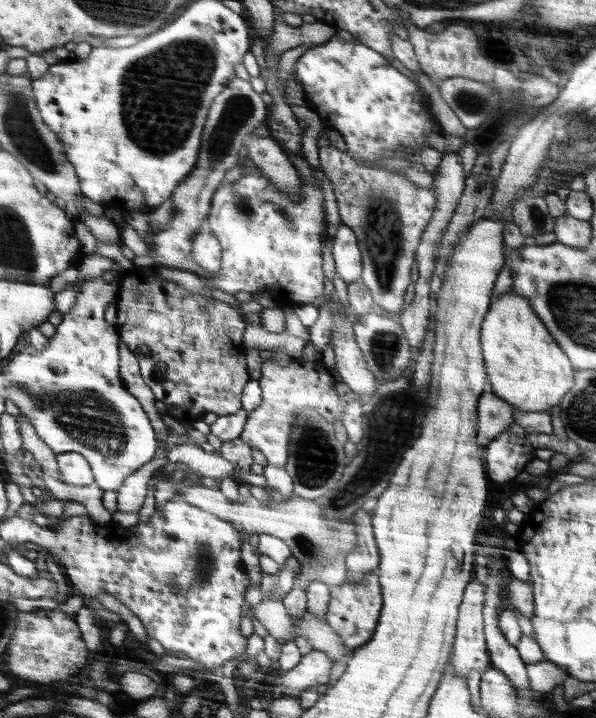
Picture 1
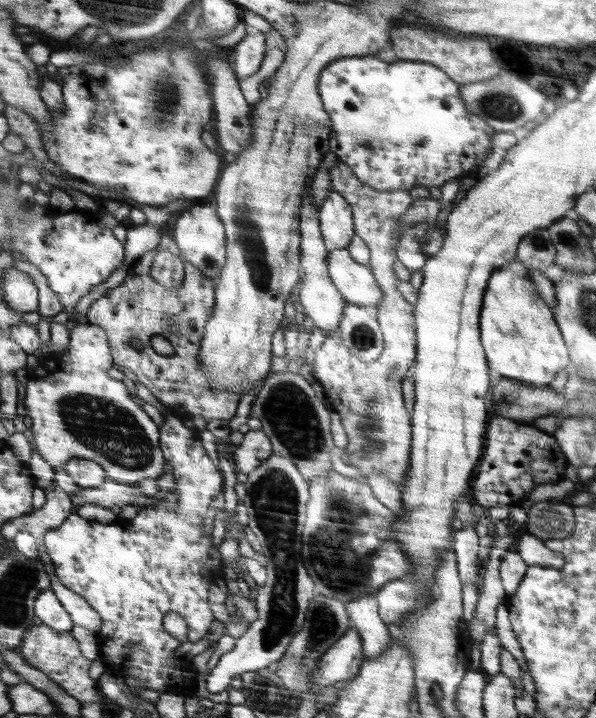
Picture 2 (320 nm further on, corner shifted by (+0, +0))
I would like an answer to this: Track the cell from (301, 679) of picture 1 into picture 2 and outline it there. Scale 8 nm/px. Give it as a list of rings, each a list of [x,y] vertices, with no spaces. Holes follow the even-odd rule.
[[[348,629],[337,641],[333,644],[324,657],[320,659],[318,670],[313,670],[311,674],[311,690],[318,692],[325,686],[330,686],[335,682],[342,682],[343,680],[353,679],[359,674],[363,664],[363,641],[356,629]]]

